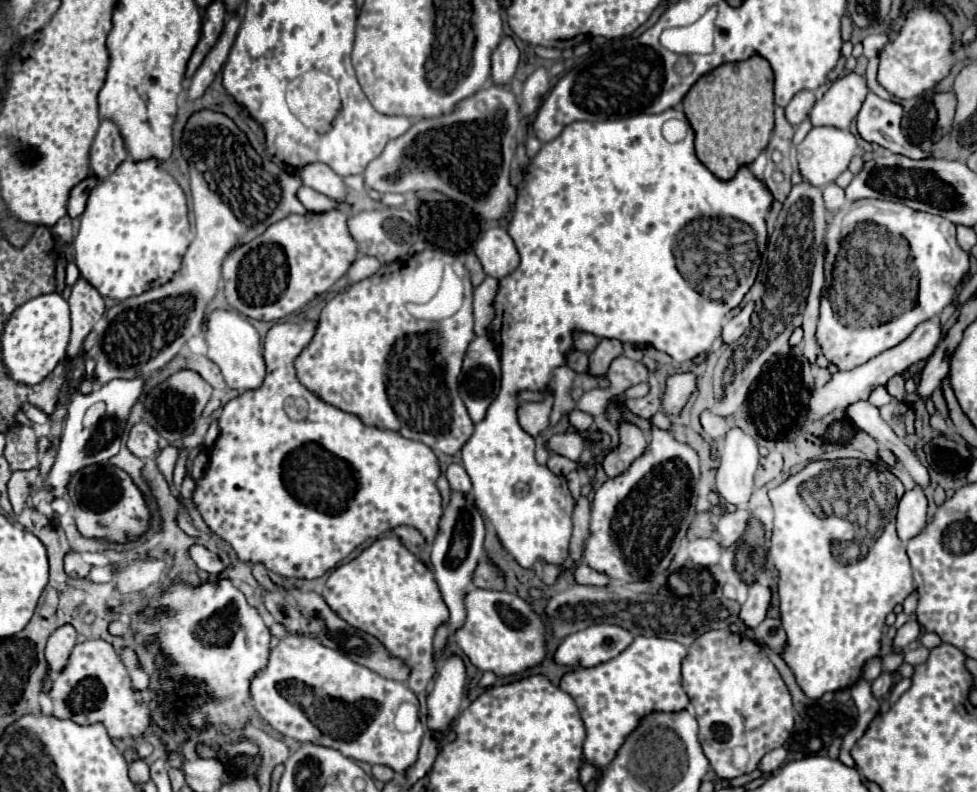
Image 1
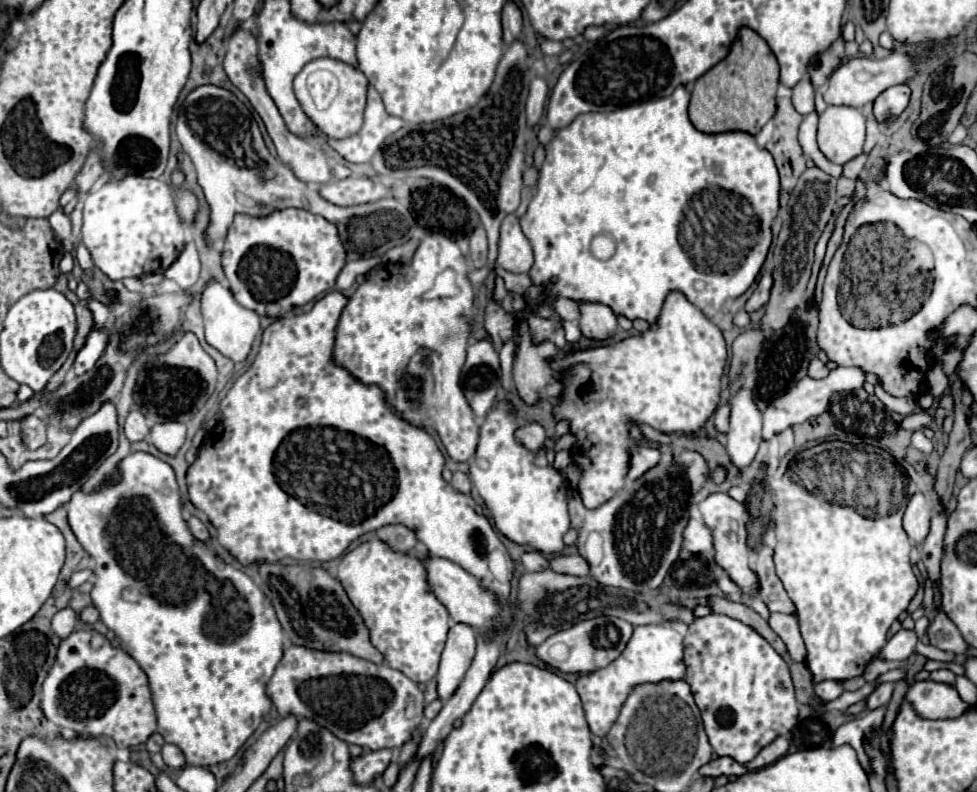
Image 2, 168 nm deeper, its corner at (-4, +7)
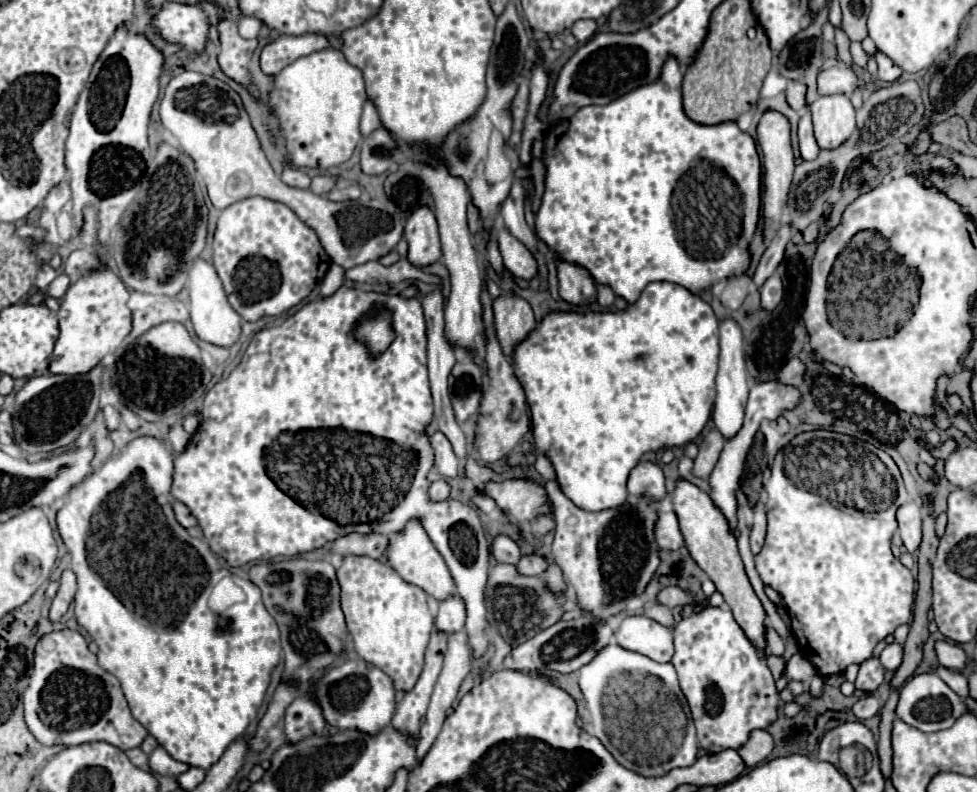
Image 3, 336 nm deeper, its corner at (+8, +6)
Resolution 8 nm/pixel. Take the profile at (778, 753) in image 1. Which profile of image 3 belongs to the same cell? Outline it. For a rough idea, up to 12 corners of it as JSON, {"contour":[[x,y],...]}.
{"contour":[[753,730],[739,748],[747,768],[771,754],[773,738],[765,730]]}

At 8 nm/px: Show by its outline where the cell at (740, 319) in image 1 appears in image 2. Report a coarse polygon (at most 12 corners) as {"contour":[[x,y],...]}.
{"contour":[[763,273],[745,311],[753,313],[769,301],[773,277]]}

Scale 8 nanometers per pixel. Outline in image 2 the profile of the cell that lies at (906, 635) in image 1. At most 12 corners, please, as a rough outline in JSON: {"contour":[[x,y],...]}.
{"contour":[[901,629],[881,649],[885,661],[905,661],[917,645],[915,631]]}

